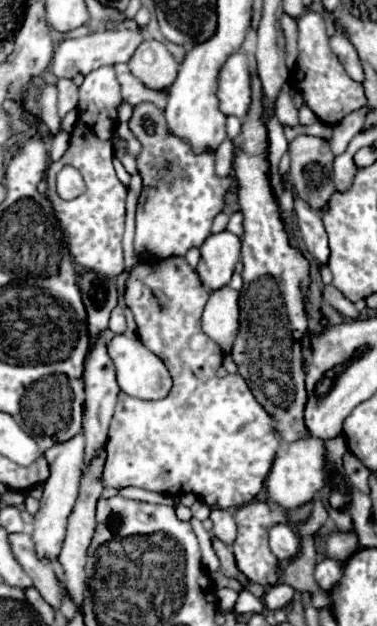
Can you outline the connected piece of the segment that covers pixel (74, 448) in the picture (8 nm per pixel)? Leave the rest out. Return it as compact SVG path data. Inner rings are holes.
M77 433L69 441L57 443L45 451L45 459L49 461L51 475L43 485L41 507L35 515L35 531L33 531L33 543L35 543L35 551L39 557L57 557L61 551L65 529L67 529L67 519L73 511L73 505L79 493L81 475L83 475L83 449L85 449L85 435Z

